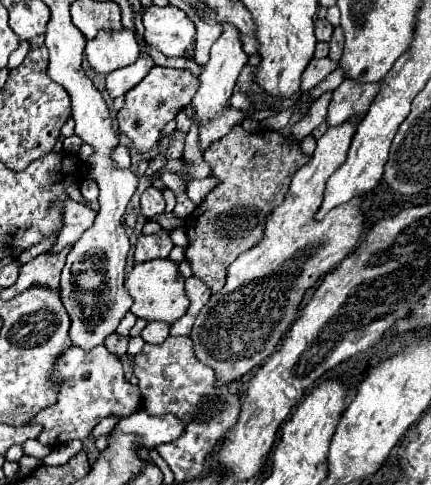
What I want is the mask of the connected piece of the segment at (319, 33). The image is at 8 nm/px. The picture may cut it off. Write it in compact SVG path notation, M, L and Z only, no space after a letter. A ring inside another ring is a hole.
M316 20L316 38L320 42L328 42L332 38L334 26L328 20Z

